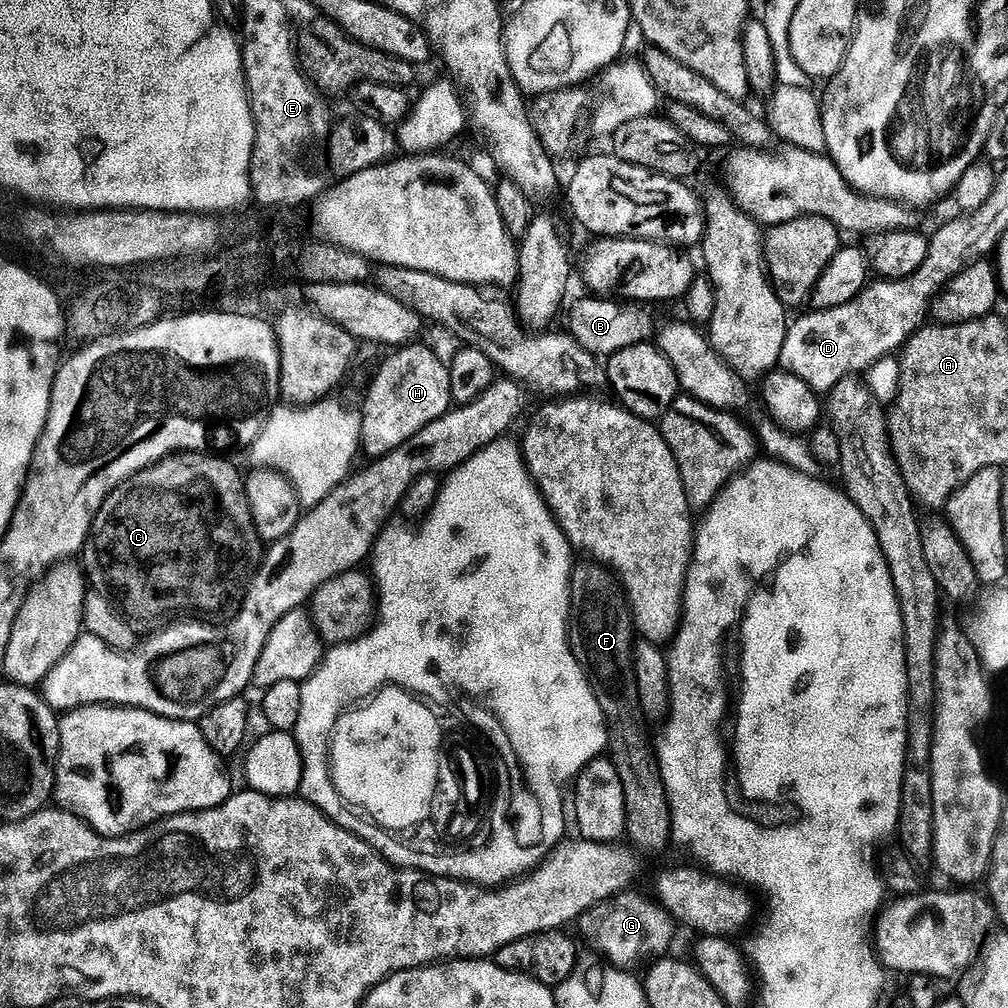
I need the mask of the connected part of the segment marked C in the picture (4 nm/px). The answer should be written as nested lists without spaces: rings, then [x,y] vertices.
[[[207,451],[177,452],[165,456],[163,460],[151,464],[148,468],[143,468],[140,472],[135,472],[131,478],[118,485],[102,502],[92,523],[88,540],[84,543],[82,567],[91,587],[107,596],[116,605],[121,617],[127,620],[128,627],[137,633],[148,634],[153,630],[163,629],[165,625],[177,618],[203,618],[208,622],[220,622],[225,618],[235,617],[240,610],[240,605],[244,603],[244,597],[248,594],[248,586],[264,558],[266,544],[256,532],[251,503],[248,501],[245,488],[245,477],[242,474],[240,476],[239,470],[230,461],[223,460],[220,456],[208,455]]]

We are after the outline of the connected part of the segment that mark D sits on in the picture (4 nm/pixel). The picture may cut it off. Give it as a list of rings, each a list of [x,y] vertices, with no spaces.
[[[872,282],[842,306],[810,310],[789,323],[779,367],[801,378],[815,392],[826,394],[850,373],[863,373],[881,357],[899,351],[921,327],[924,312],[937,294],[934,288],[884,288]]]

